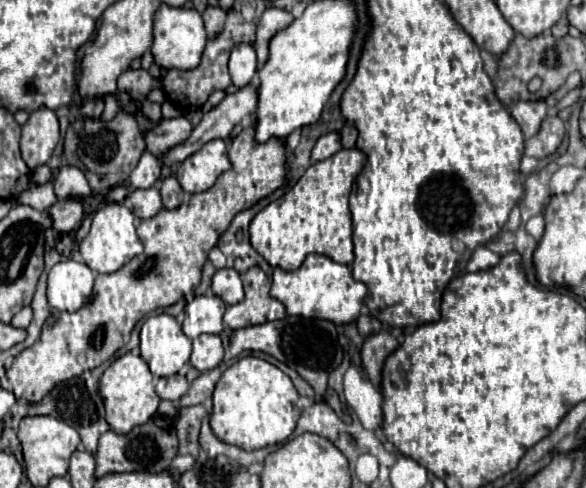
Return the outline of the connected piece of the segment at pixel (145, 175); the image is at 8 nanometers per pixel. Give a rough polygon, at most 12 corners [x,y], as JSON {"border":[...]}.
{"border":[[144,152],[126,188],[150,188],[160,178],[160,160]]}

